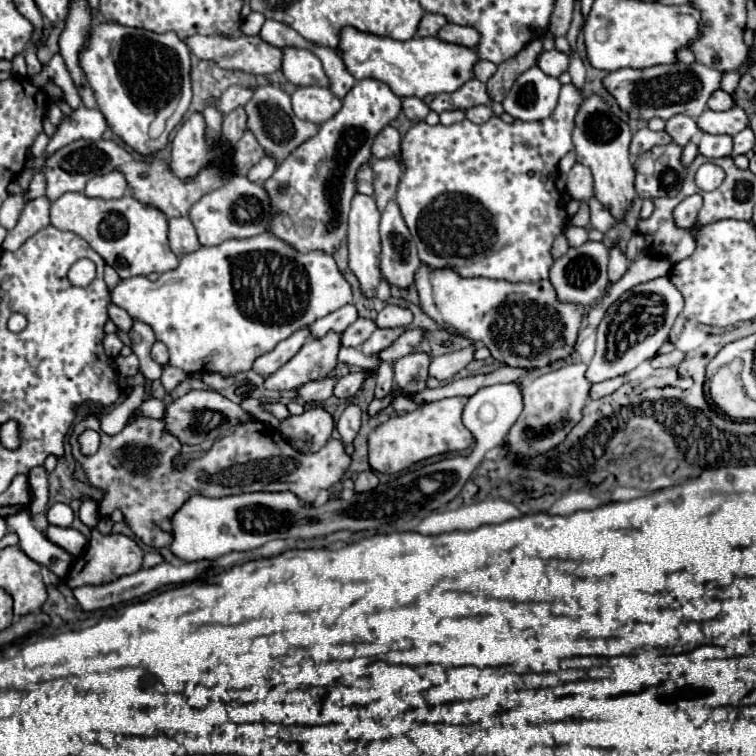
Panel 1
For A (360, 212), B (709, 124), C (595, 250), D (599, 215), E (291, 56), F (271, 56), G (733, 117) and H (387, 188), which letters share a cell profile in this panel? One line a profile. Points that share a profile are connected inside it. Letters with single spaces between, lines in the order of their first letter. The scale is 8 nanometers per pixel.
A
B G
C
D
E
F
H

